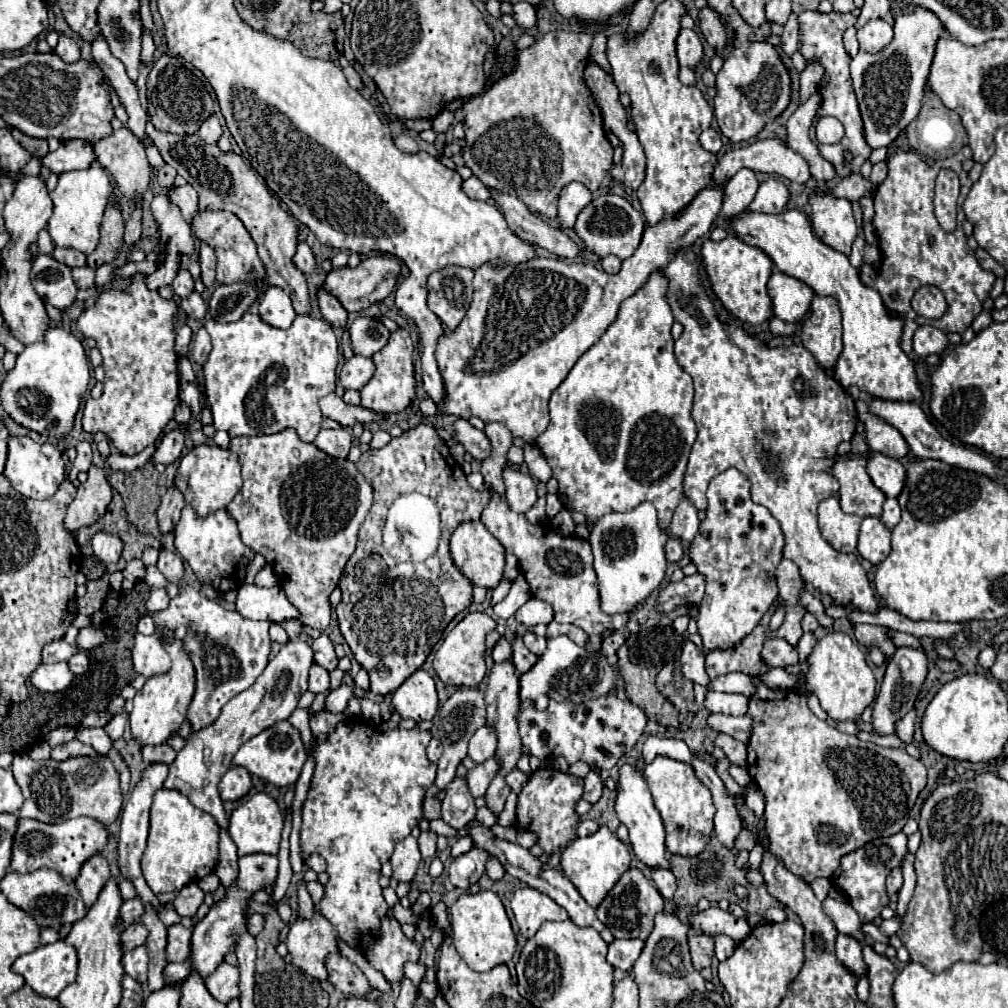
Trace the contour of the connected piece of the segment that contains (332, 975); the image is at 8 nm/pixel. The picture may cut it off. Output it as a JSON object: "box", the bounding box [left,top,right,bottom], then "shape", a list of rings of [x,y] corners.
{"box":[325,953,373,997],"shape":[[[339,953],[329,955],[325,961],[325,967],[329,971],[329,983],[333,983],[333,987],[343,991],[347,997],[355,997],[355,995],[369,997],[371,995],[373,987],[365,979],[363,971],[351,961],[347,961],[343,955]]]}

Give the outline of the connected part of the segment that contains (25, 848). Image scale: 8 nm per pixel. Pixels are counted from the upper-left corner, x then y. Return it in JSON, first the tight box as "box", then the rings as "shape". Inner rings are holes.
{"box":[9,817,107,881],"shape":[[[89,817],[69,819],[59,825],[47,825],[35,819],[19,819],[9,869],[17,873],[31,873],[41,867],[47,867],[59,871],[67,881],[71,881],[79,873],[85,859],[99,853],[105,847],[105,843],[107,843],[107,829]]]}

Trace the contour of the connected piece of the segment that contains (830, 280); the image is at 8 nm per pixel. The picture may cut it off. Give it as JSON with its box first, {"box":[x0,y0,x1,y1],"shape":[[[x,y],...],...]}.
{"box":[729,209,921,401],"shape":[[[797,209],[777,215],[743,211],[731,217],[729,225],[741,241],[753,247],[761,247],[775,261],[777,269],[807,283],[817,295],[833,295],[839,299],[845,325],[843,351],[835,363],[835,381],[841,383],[843,389],[847,389],[847,385],[857,385],[869,395],[889,401],[921,399],[913,363],[899,347],[903,321],[899,317],[891,317],[883,307],[879,293],[859,281],[859,273],[855,267],[851,267],[847,255],[831,249],[813,235],[805,213]]]}

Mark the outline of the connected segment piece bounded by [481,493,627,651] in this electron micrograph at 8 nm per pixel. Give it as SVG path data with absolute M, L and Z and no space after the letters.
M491 493L491 501L481 513L481 523L489 529L499 543L511 551L521 565L525 579L529 581L531 595L537 599L547 601L553 607L557 623L573 623L579 625L589 635L587 649L597 651L601 647L601 633L605 629L619 629L625 619L611 619L599 609L599 591L597 591L597 577L593 571L593 557L591 547L587 541L579 537L565 537L551 527L531 525L525 515L517 515L509 509L505 497Z

